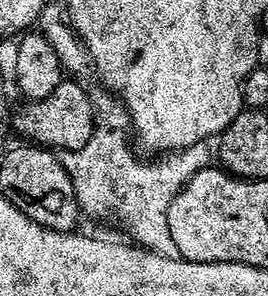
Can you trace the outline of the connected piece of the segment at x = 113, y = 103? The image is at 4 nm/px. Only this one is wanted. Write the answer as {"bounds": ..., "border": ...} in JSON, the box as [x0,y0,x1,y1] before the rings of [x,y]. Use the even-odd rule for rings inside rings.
{"bounds":[59,88,211,258],"border":[[[104,88],[88,91],[93,109],[91,140],[78,150],[62,150],[59,157],[67,176],[71,176],[77,208],[89,218],[114,218],[138,247],[153,250],[165,258],[178,257],[175,240],[171,240],[171,228],[167,224],[167,212],[171,200],[195,176],[211,162],[211,150],[205,142],[196,142],[182,150],[166,153],[158,162],[144,162],[129,151],[131,134],[129,113],[120,98]]]}

